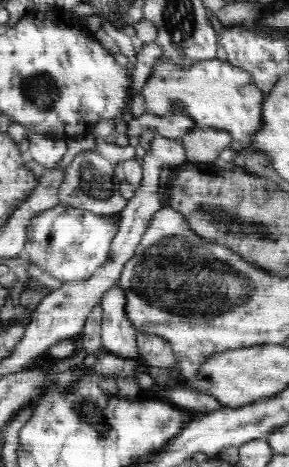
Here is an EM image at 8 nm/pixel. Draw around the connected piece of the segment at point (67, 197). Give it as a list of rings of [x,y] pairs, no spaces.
[[[84,150],[78,153],[65,169],[63,182],[59,185],[61,205],[86,209],[92,213],[100,214],[100,216],[121,212],[126,207],[127,200],[118,190],[121,180],[114,174],[114,167],[115,164],[94,150]]]

